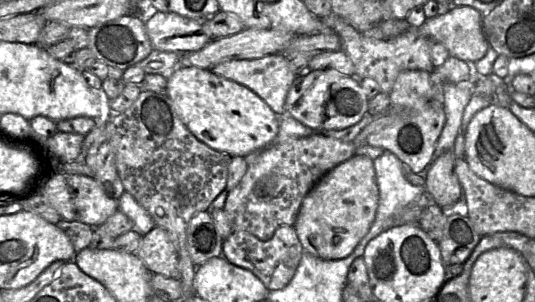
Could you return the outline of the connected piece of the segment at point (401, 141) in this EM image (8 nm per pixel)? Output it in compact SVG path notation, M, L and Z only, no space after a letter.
M424 70L401 71L389 93L391 106L405 110L402 119L371 134L366 144L389 151L413 173L419 174L434 160L434 152L443 130L446 115L443 84Z

